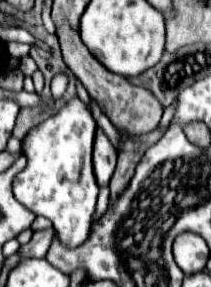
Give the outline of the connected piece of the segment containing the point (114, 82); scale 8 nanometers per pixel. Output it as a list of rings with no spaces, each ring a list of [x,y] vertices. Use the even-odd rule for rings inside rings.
[[[63,26],[57,30],[59,42],[61,42],[61,52],[63,52],[63,60],[65,64],[73,70],[73,74],[83,82],[83,86],[87,88],[89,96],[95,98],[99,102],[99,106],[103,108],[103,112],[109,116],[109,120],[119,126],[121,130],[127,130],[129,134],[145,134],[157,128],[161,116],[163,116],[163,106],[161,102],[147,90],[147,88],[139,88],[133,86],[127,78],[117,76],[113,72],[109,72],[107,68],[103,68],[85,48],[85,44],[81,42],[79,34],[73,32],[71,28]]]

